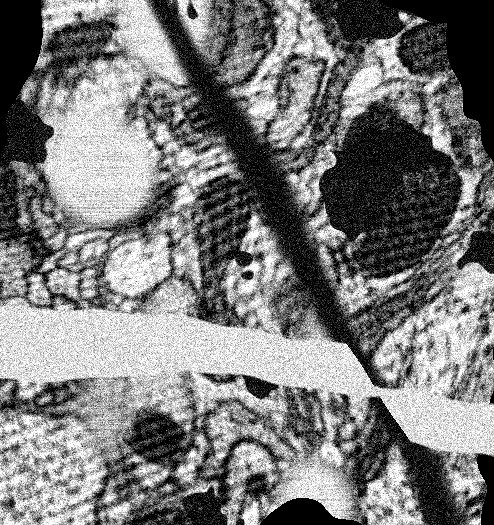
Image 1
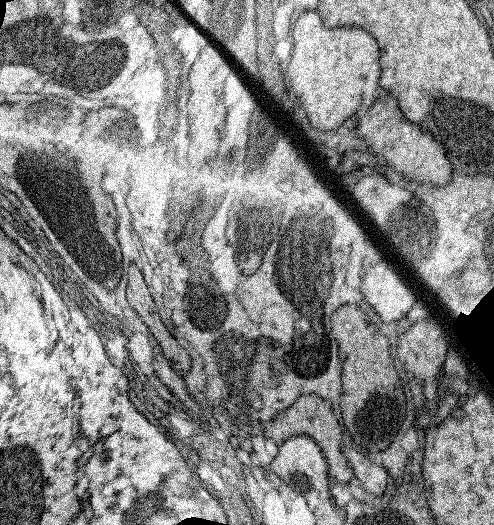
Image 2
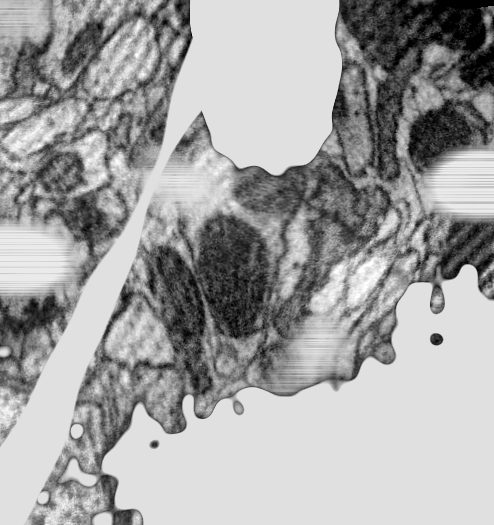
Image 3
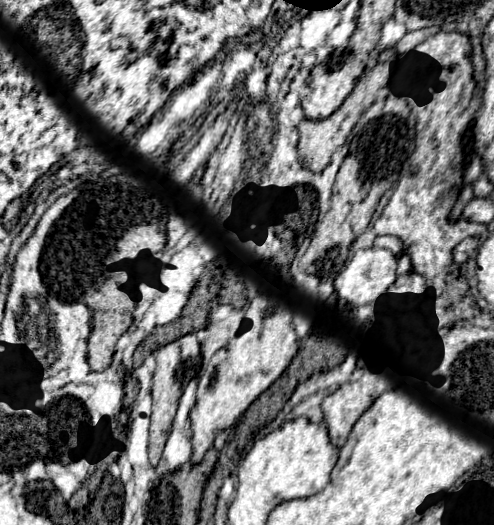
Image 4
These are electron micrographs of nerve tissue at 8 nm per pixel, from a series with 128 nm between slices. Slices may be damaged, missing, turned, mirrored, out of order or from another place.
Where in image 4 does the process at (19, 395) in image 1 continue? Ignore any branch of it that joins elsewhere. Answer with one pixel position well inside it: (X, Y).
(483, 210)

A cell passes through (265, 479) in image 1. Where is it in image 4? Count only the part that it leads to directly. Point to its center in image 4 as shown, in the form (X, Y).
(331, 81)

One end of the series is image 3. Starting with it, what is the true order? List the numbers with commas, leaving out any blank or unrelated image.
3, 1, 2, 4

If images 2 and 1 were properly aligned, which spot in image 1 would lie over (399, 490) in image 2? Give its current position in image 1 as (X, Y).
(137, 492)

